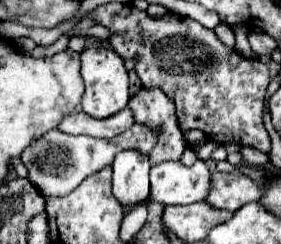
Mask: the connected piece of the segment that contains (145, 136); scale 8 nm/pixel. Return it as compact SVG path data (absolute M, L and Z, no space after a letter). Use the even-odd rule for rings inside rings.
M132 124L126 132L114 136L110 140L98 140L98 138L90 138L90 136L72 136L72 134L62 134L58 130L50 130L48 134L38 138L36 142L32 142L22 152L22 162L28 168L30 182L34 182L38 188L42 188L46 198L56 196L56 194L70 194L70 190L74 190L86 176L90 176L90 174L98 172L102 166L110 164L120 150L136 148L136 150L148 154L160 138L158 132L160 132L158 128L154 130L146 124Z

